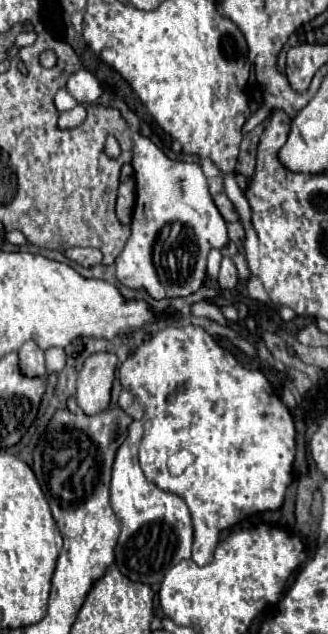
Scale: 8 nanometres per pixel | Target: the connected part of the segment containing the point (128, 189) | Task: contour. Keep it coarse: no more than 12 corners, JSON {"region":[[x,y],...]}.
{"region":[[135,180],[121,182],[117,194],[117,218],[131,222],[135,204]]}

